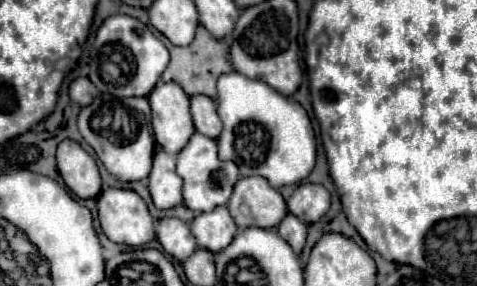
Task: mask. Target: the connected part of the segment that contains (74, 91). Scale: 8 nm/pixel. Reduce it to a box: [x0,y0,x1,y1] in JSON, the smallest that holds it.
[69,78,99,106]

